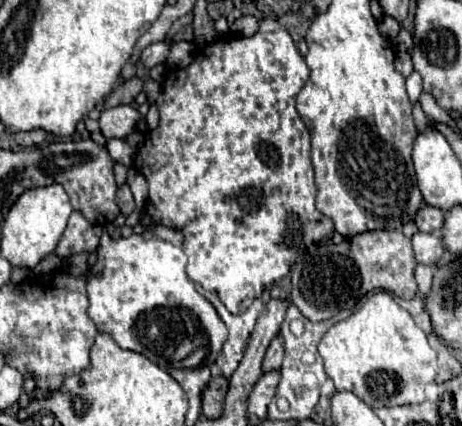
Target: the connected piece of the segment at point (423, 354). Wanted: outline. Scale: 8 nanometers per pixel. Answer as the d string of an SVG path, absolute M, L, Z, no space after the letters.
M377 291L371 299L355 311L351 317L335 323L321 339L319 353L325 361L325 373L335 381L337 391L351 391L369 407L393 407L407 403L421 403L425 399L425 387L435 381L437 357L435 349L427 341L427 333L417 327L411 313L397 305L387 291Z

